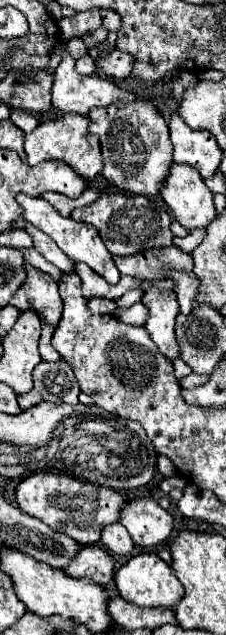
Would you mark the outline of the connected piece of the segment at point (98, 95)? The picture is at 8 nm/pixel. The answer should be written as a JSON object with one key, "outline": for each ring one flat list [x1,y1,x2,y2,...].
{"outline":[[63,41,61,49,63,49,63,59,61,59,59,67,55,69,55,81,53,81,53,109,57,109,59,113,79,113,79,115,87,115,89,109,93,109,93,107,109,107,113,103,127,105,127,103,133,103,133,101,147,101,147,99,137,97,135,93,129,93,129,91,117,87,109,79,101,79,97,75,81,77,75,71,75,59,67,51,67,41]]}

